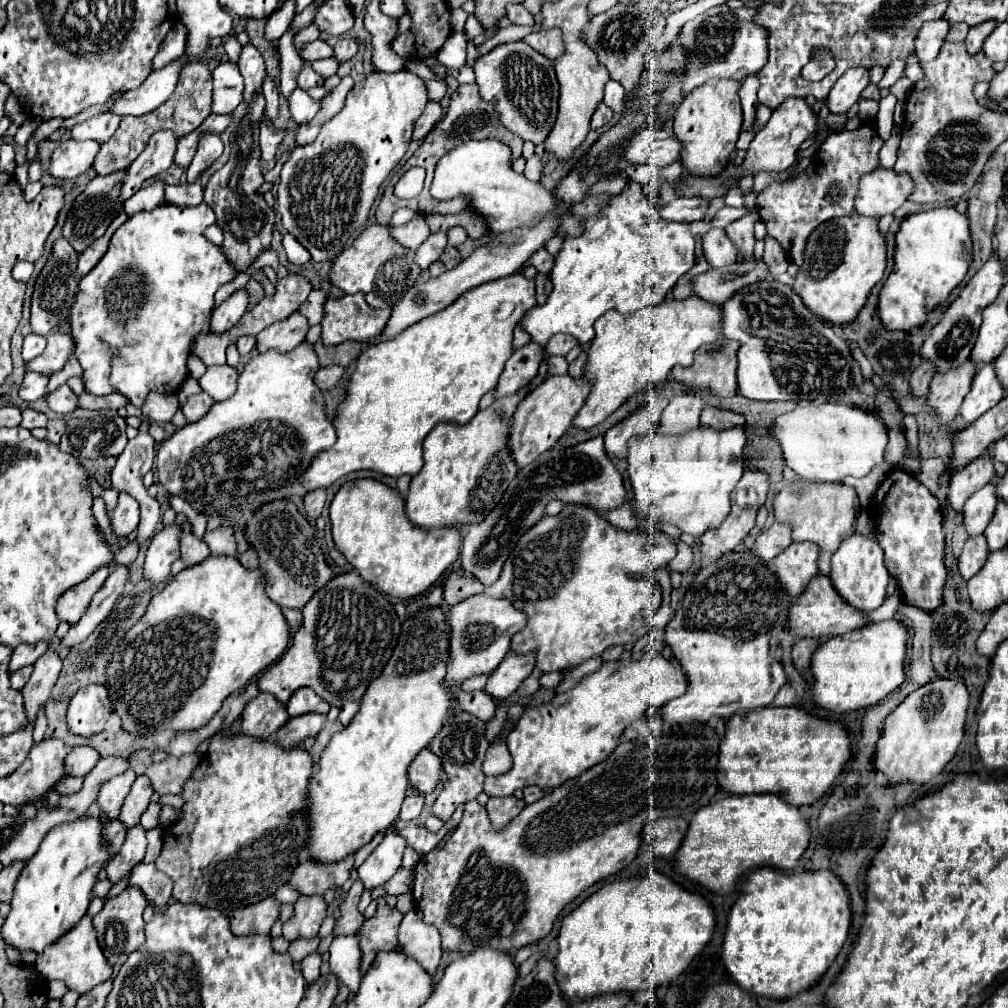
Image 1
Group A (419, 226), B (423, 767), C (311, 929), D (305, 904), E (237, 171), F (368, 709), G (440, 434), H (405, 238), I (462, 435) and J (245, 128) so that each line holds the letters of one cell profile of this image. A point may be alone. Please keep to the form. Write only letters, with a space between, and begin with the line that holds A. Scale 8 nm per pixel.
A H
B
C D
E J
F
G I

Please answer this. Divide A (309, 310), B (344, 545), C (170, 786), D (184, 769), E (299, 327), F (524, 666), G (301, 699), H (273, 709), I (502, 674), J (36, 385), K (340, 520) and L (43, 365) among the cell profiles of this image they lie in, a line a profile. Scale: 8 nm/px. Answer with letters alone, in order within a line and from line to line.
A
B K
C D
E
F I
G
H
J
L

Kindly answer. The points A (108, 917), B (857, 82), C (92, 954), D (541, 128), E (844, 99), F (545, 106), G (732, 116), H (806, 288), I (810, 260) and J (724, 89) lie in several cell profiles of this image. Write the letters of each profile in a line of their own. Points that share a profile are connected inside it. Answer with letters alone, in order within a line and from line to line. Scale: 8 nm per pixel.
A
B E
C
D F
G J
H I

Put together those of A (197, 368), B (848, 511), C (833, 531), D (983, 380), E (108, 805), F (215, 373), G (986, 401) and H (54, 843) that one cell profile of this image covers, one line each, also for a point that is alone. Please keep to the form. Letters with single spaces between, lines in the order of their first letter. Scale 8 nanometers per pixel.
A
B C
D G
E
F
H

